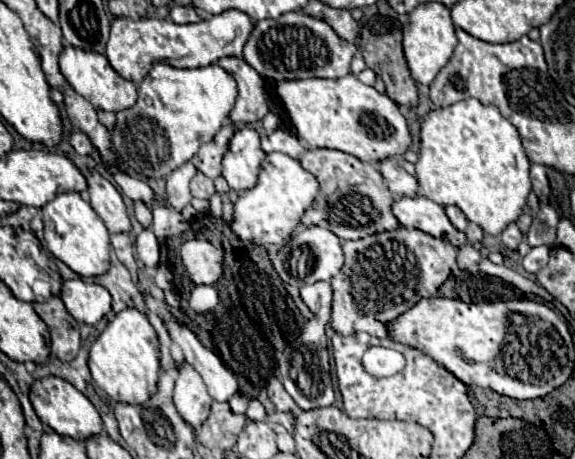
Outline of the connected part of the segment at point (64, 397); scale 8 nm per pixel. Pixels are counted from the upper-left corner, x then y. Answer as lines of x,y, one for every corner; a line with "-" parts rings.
44,377
44,379
34,381
34,385
30,389
30,401
32,401
34,411
40,417
40,421
46,423
48,427
52,427
58,435
66,435
76,441
86,441
88,437
100,435
104,431
102,419
100,419
98,411
94,409
94,405
76,387
72,387
68,381
64,381
60,377

